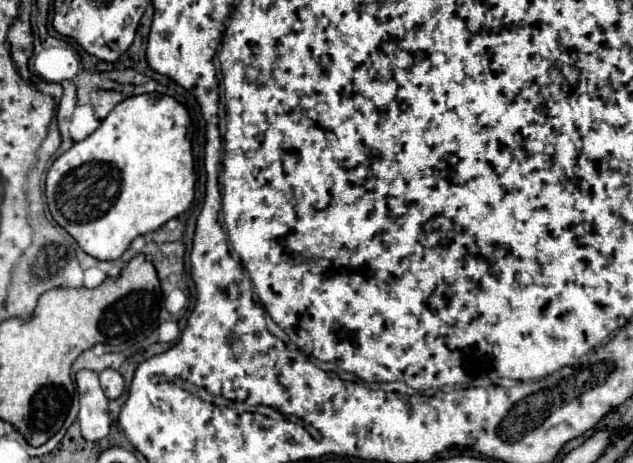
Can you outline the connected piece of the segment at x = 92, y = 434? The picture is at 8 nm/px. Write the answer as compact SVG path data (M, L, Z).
M79 371L75 375L77 393L79 393L79 423L81 423L81 435L87 441L99 441L109 435L109 399L105 397L99 377L93 371Z

